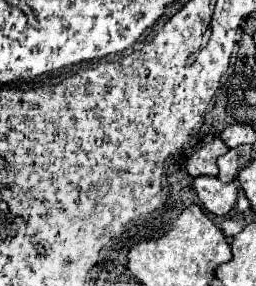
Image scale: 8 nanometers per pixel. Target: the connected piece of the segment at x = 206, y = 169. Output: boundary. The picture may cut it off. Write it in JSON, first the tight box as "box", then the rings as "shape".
{"box":[187,139,227,177],"shape":[[[213,139],[211,143],[207,143],[205,147],[201,147],[199,151],[195,151],[189,161],[187,161],[187,173],[191,177],[199,177],[199,175],[211,175],[217,177],[217,157],[227,153],[227,145],[221,139]]]}

